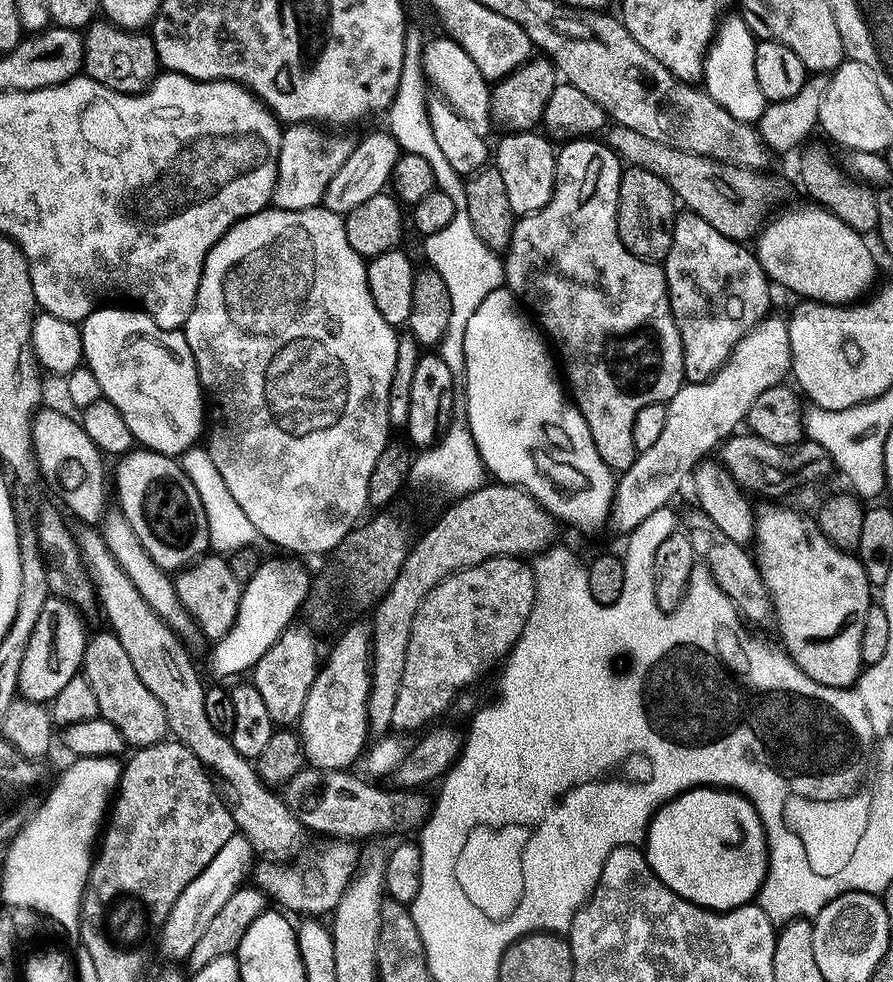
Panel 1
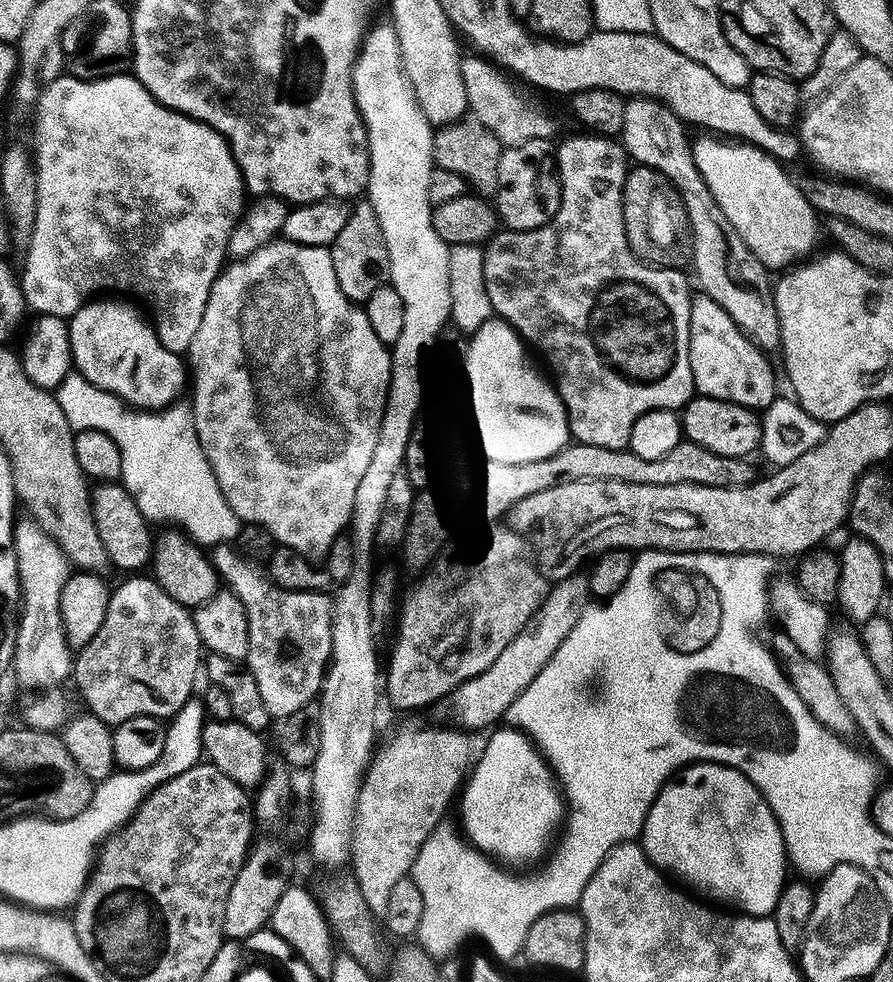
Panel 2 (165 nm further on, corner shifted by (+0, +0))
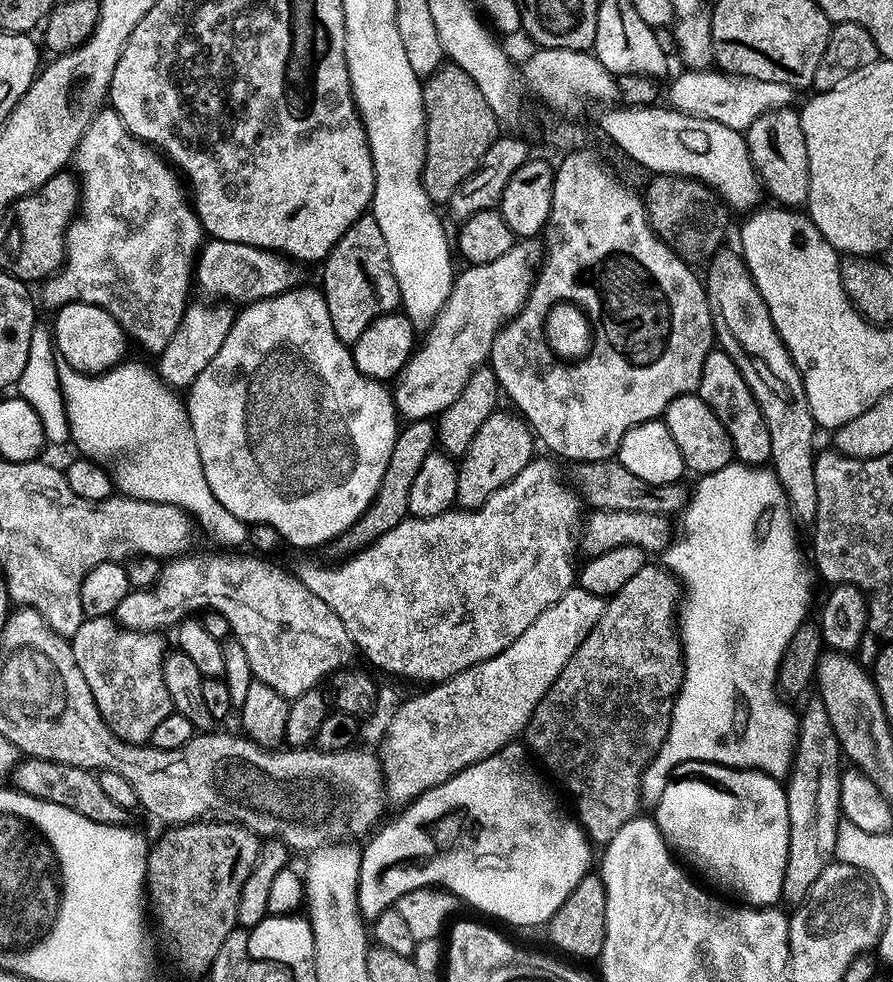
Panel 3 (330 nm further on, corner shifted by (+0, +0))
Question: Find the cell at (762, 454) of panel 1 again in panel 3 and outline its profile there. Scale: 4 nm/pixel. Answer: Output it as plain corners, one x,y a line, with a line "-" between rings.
619,459
586,460
571,465
572,480
581,493
588,492
588,500
593,509
626,510
627,512
641,512
642,514
658,514
671,517
672,512
683,513
690,499
690,488
684,482
675,484
647,484
642,478
630,474
626,466
622,466

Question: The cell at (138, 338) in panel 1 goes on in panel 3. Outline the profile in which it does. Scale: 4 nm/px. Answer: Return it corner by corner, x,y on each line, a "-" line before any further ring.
68,304
55,313
54,345
59,359
66,361
74,370
89,374
107,372
125,359
124,327
106,310
93,304

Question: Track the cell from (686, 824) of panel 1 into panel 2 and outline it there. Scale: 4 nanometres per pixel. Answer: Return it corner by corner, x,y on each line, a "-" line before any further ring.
701,761
682,768
656,796
640,842
648,859
661,871
672,870
702,893
737,906
735,909
745,915
771,915
786,885
787,852
776,816
753,783
736,768
724,764

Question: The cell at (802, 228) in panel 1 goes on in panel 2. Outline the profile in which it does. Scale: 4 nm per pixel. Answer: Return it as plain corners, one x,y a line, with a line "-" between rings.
704,134
700,141
692,144
692,157
704,180
710,186
718,206
722,206
722,214
734,226
736,233
750,246
750,250
769,270
788,270
793,266
809,259
817,251
816,243
820,240
820,220
815,208
806,202
804,192
799,183
784,173
785,165
774,159
769,152
762,151
756,145
747,142
725,142
720,138
713,138

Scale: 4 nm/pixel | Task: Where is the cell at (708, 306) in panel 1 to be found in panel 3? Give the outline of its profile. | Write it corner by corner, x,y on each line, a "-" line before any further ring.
713,350
708,353
702,366
702,378
698,395
714,410
714,414
726,426
732,439
732,450
735,459
741,464
764,466
772,459
770,450
770,430
766,430
766,422
762,418
762,410
738,366
723,350

